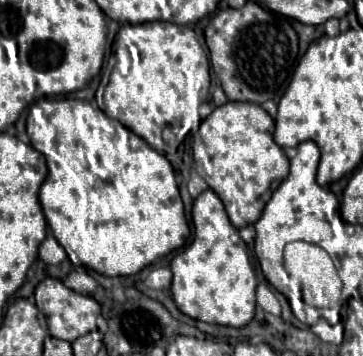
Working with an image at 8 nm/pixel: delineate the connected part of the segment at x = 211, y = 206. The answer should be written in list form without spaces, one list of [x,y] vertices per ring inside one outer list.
[[[211,189],[203,191],[195,199],[191,216],[195,225],[195,239],[171,261],[173,301],[181,313],[197,321],[243,327],[255,315],[257,287],[257,279],[247,255],[247,245],[239,237],[239,231],[231,225],[221,199]]]

